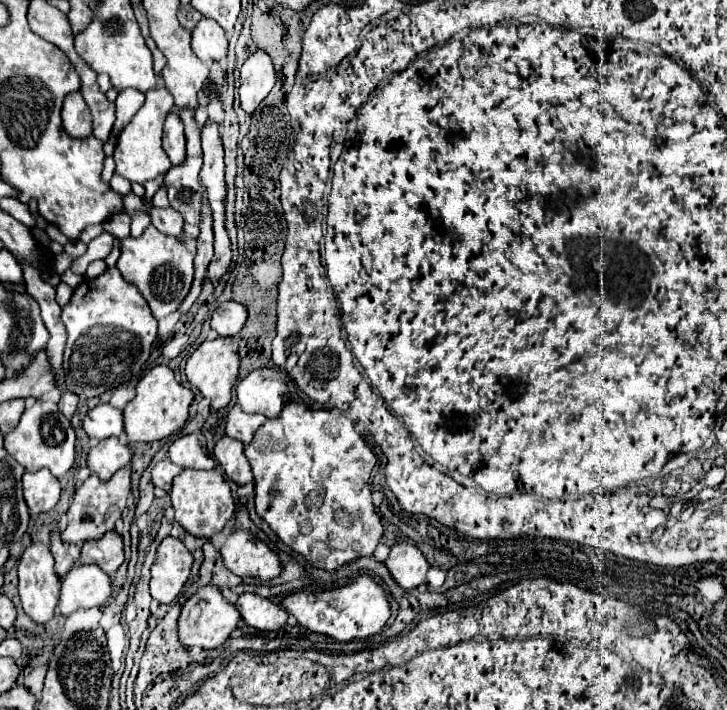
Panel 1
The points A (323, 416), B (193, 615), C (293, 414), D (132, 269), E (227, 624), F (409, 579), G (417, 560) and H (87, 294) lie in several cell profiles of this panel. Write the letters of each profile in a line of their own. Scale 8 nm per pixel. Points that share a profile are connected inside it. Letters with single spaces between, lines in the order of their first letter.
A C
B E
D
F G
H

